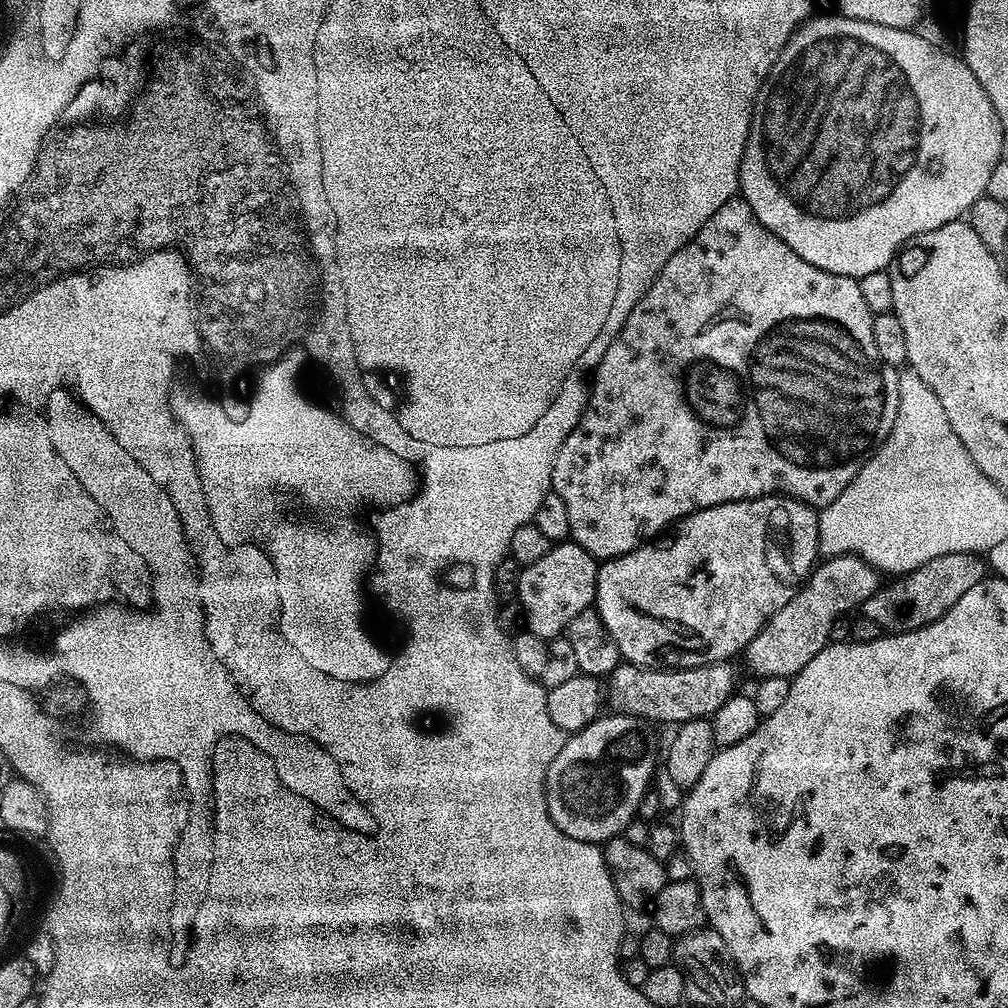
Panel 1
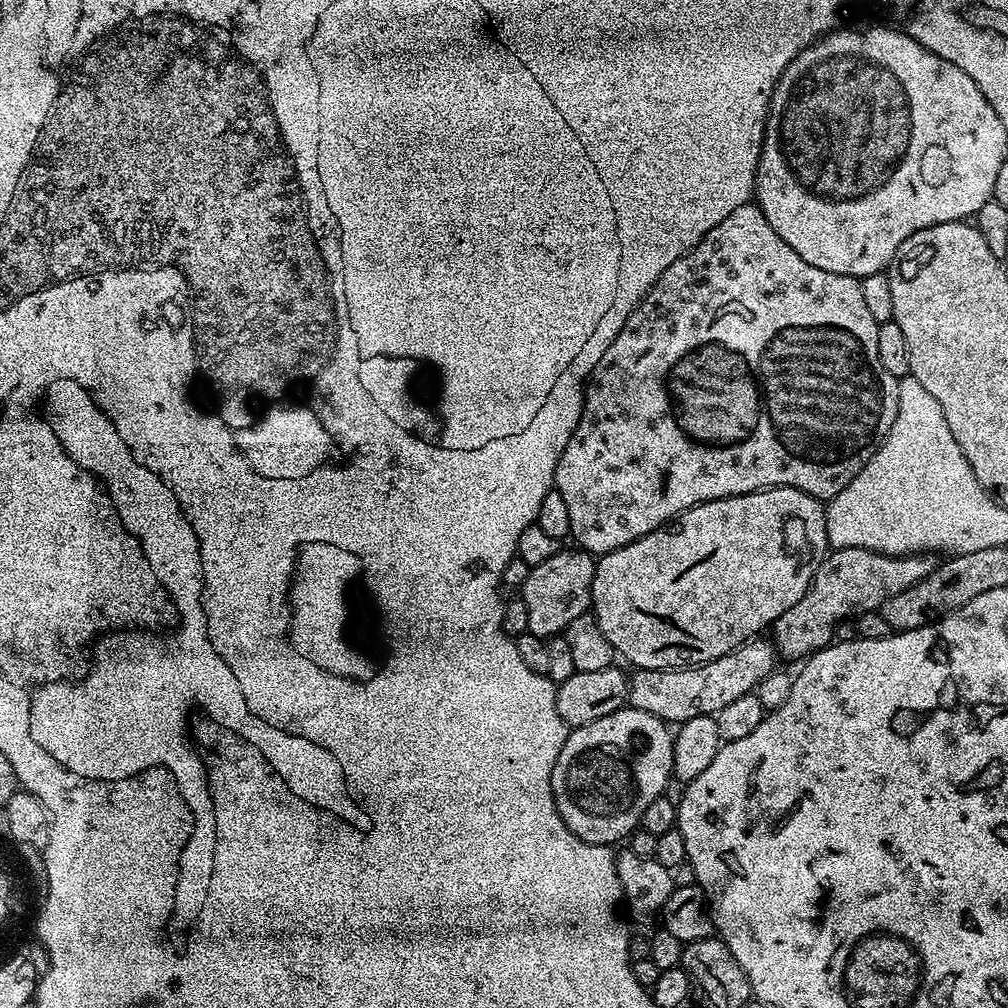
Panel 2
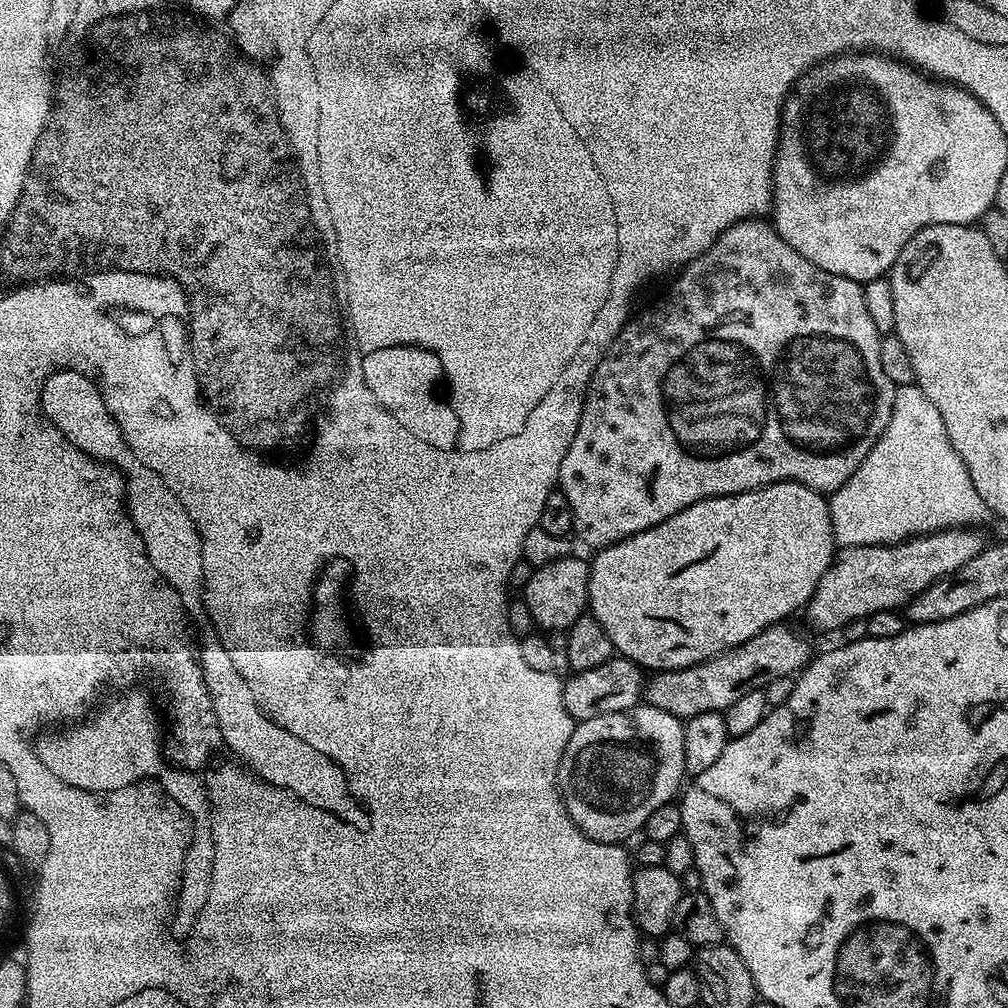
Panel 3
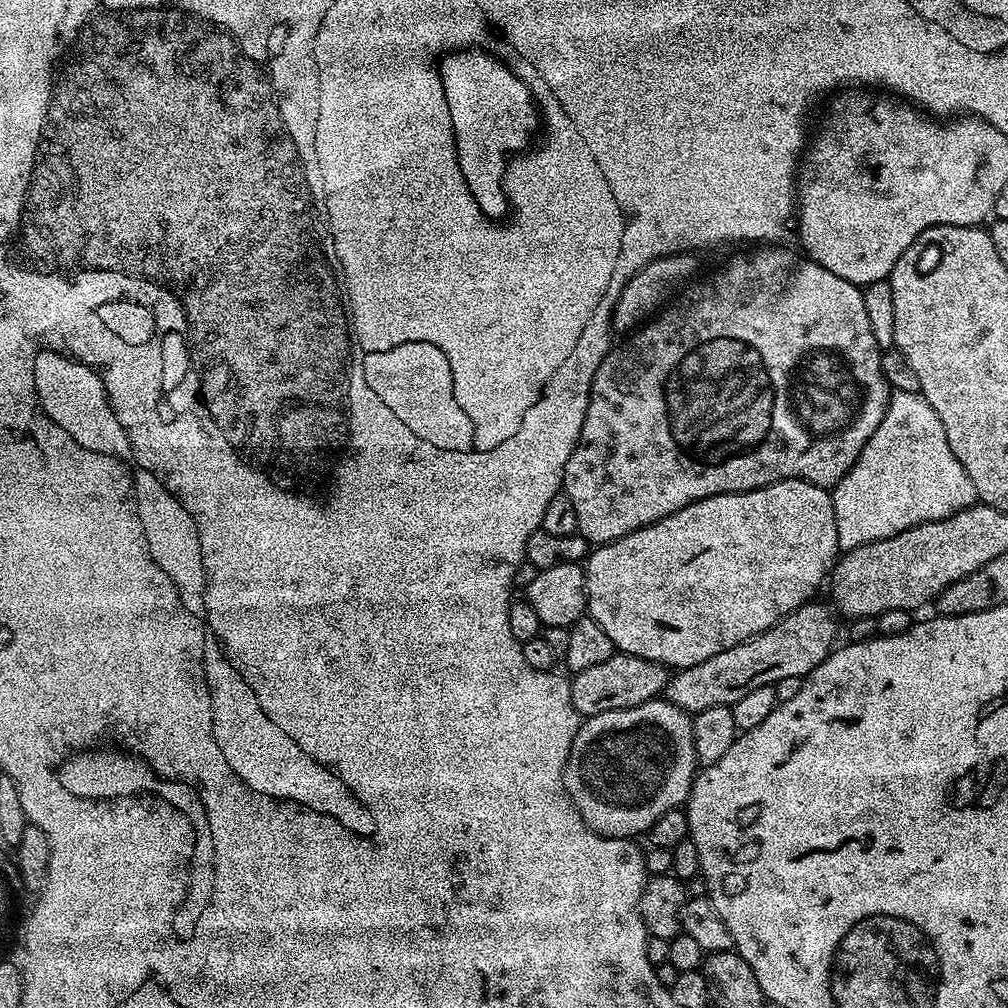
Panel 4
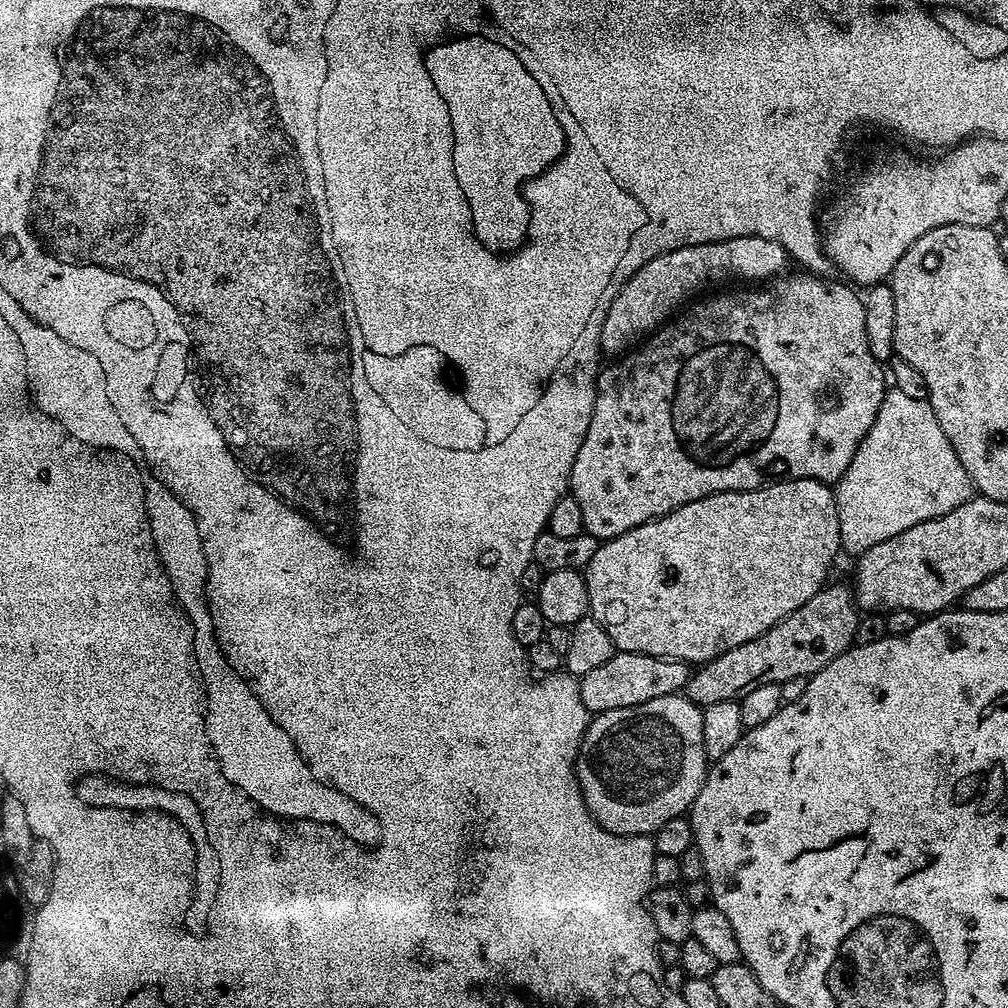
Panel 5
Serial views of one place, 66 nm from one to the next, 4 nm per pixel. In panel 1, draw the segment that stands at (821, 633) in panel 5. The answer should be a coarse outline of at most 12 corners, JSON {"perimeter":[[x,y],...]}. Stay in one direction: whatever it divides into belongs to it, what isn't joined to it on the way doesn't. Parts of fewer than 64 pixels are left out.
{"perimeter":[[728,662],[606,680],[613,713],[653,725],[710,718],[737,691]]}

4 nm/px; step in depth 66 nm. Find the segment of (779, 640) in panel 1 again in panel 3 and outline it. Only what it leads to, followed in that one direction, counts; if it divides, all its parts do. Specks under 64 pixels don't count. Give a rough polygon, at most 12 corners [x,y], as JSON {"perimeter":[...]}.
{"perimeter":[[975,527],[844,546],[808,599],[832,632],[900,610],[986,547]]}

